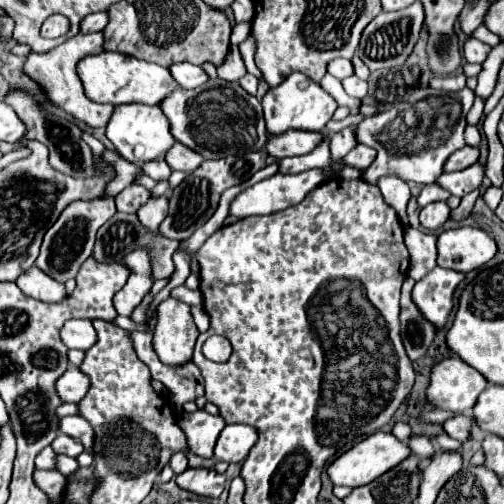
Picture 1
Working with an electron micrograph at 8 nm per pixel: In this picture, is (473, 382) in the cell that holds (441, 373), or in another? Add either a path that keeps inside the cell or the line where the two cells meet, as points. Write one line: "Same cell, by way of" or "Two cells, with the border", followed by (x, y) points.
Same cell, by way of (457, 373)

